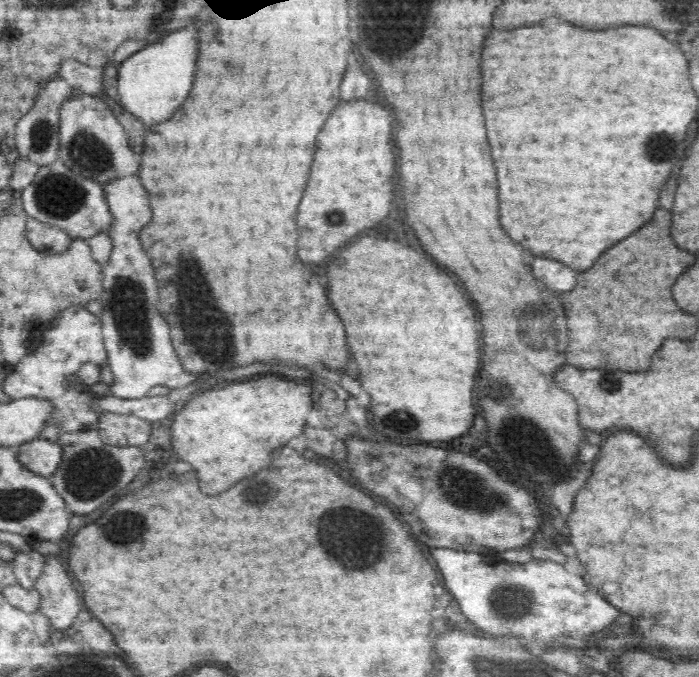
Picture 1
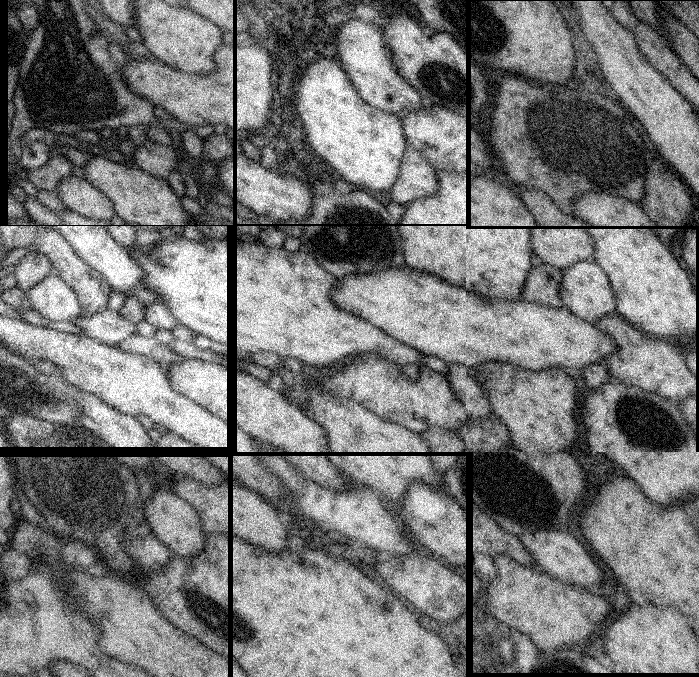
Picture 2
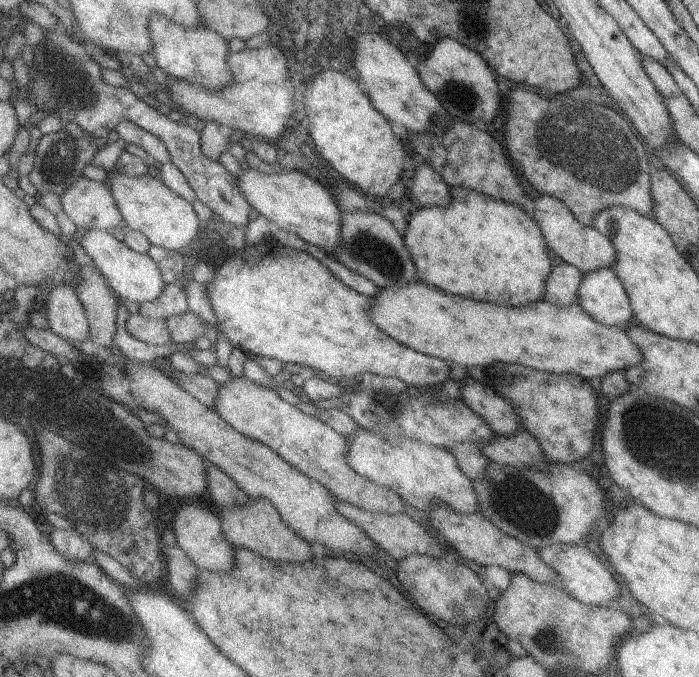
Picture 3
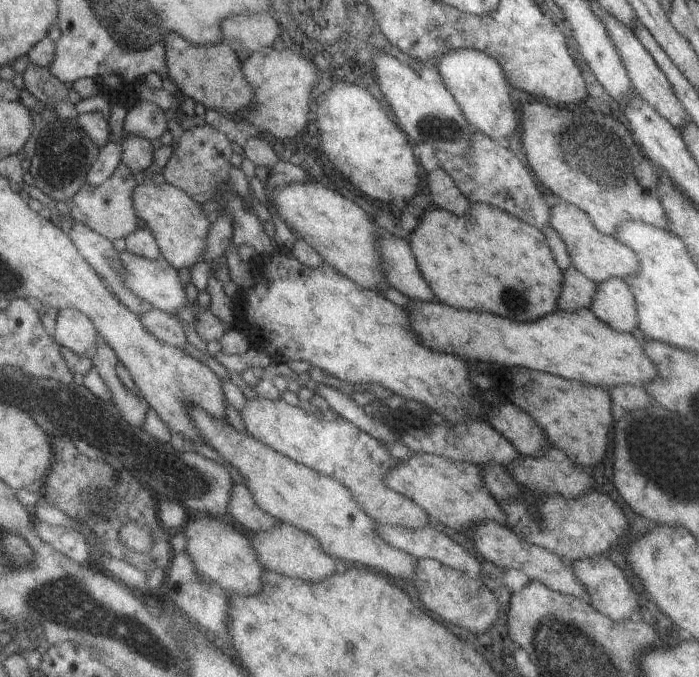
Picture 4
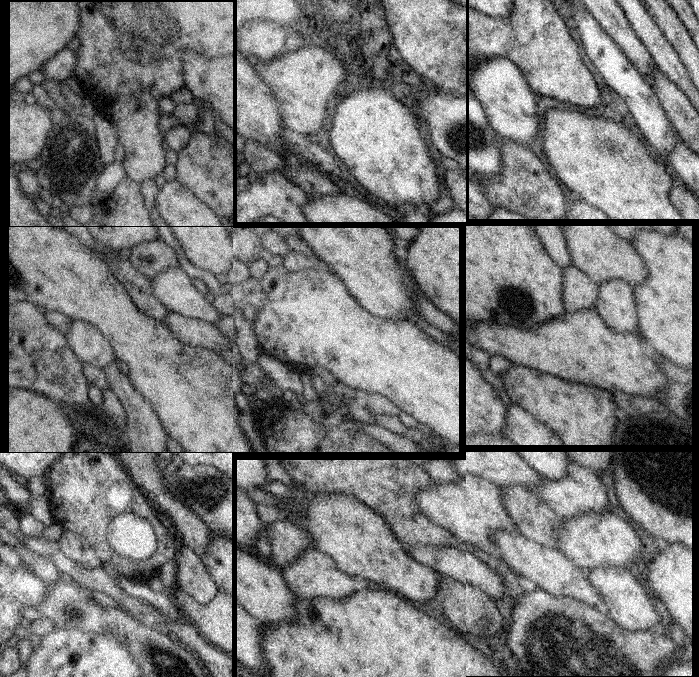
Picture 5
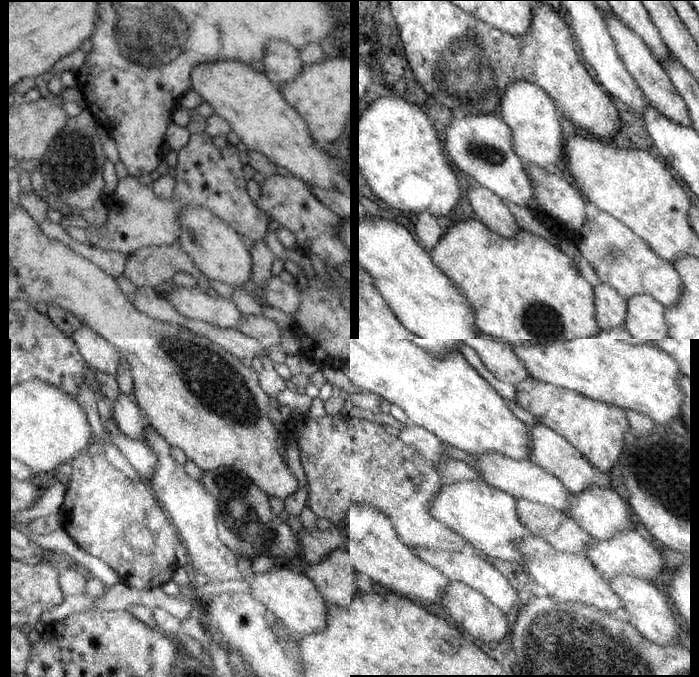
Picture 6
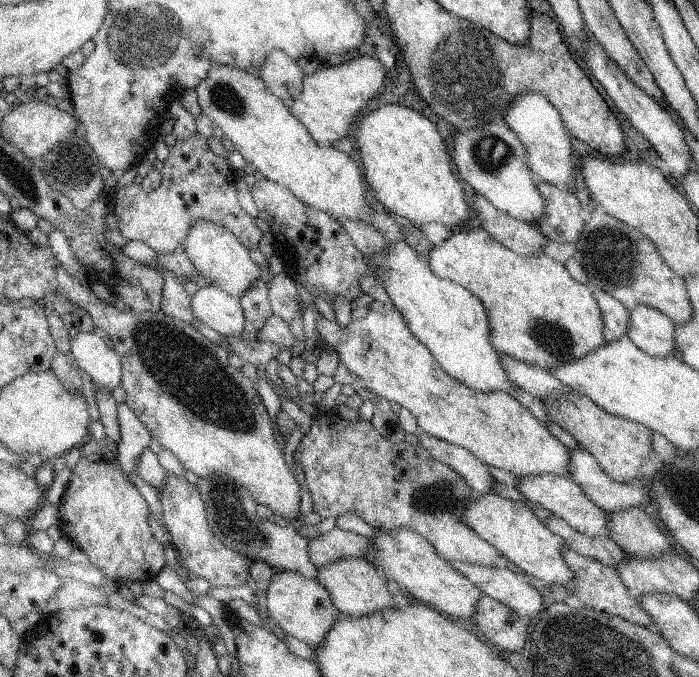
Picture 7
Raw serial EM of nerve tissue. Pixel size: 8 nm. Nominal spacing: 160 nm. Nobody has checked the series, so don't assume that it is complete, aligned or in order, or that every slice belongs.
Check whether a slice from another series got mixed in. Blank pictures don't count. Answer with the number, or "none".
1

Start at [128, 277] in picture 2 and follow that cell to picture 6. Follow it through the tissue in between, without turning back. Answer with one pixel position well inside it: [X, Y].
[191, 302]

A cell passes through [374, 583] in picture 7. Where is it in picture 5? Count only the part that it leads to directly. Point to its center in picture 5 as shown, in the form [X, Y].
[313, 576]

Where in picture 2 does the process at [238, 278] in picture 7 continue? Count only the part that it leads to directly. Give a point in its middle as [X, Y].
[139, 199]

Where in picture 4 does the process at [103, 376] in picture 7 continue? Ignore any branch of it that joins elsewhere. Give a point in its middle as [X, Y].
[75, 331]

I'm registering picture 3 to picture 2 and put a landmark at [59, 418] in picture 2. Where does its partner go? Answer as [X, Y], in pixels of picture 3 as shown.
[65, 422]

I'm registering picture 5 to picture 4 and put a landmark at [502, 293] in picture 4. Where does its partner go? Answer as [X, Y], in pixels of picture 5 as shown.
[494, 286]

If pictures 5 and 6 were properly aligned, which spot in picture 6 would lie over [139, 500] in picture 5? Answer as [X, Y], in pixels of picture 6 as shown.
[151, 499]

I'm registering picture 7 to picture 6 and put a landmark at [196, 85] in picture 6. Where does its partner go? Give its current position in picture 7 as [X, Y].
[188, 84]

